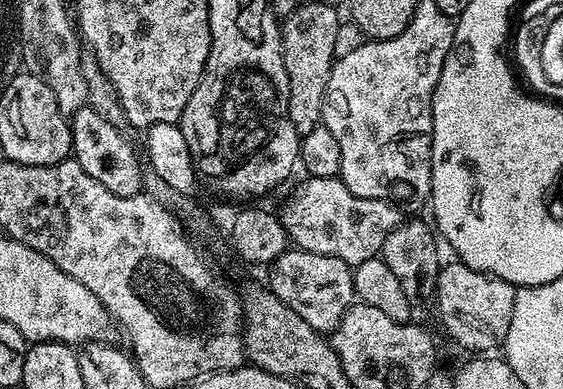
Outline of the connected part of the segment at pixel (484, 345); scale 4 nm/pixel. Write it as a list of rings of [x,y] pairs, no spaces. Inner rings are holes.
[[[459,259],[445,264],[436,280],[434,302],[440,312],[440,321],[444,329],[464,349],[473,349],[476,355],[496,351],[503,346],[510,329],[510,319],[514,312],[517,286],[489,273],[471,269]]]

